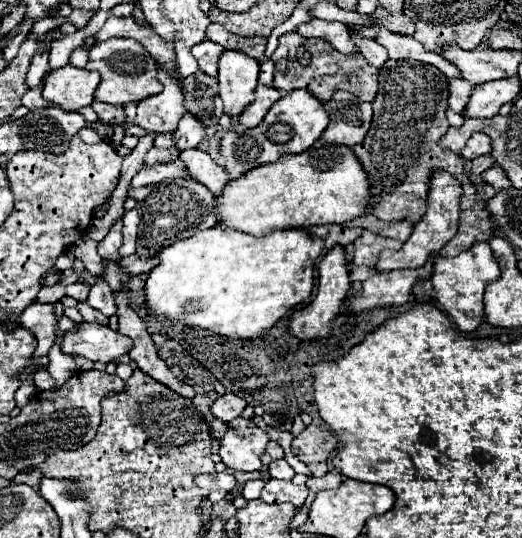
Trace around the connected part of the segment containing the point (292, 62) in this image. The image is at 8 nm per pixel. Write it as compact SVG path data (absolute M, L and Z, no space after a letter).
M288 32L280 36L276 52L270 56L276 66L272 86L278 90L296 90L304 88L314 94L320 102L332 98L336 90L346 90L358 96L362 102L372 102L378 92L378 68L370 66L362 54L344 56L322 38L304 38L298 32Z

